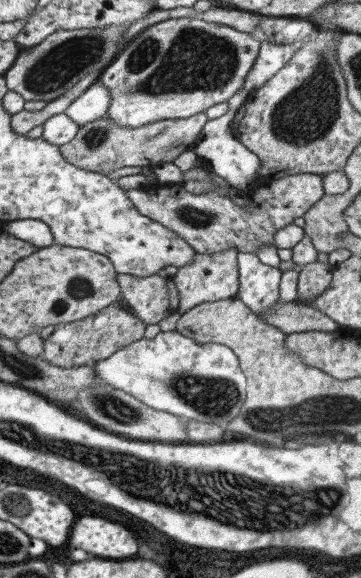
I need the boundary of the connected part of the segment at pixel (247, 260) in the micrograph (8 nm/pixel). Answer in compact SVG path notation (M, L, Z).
M237 253L238 287L235 298L252 313L269 311L279 299L280 271L262 265L252 253Z

